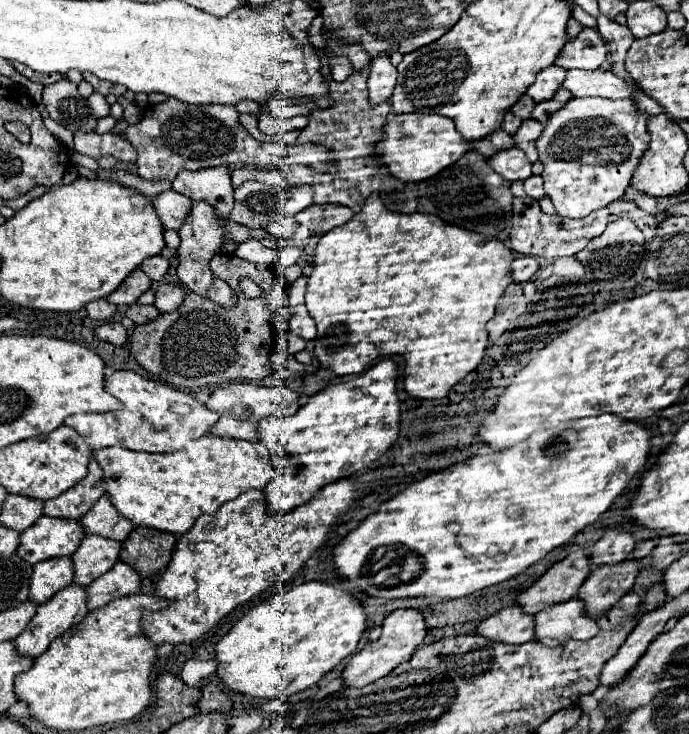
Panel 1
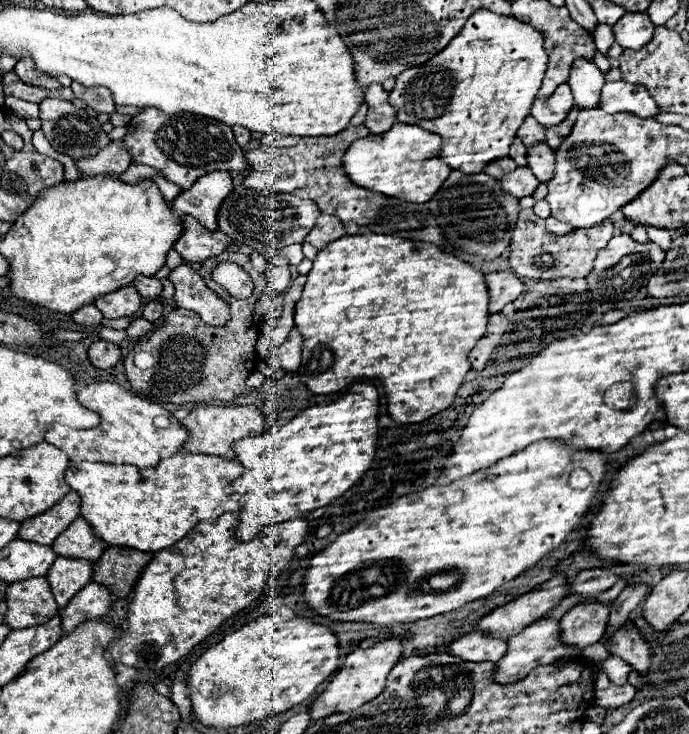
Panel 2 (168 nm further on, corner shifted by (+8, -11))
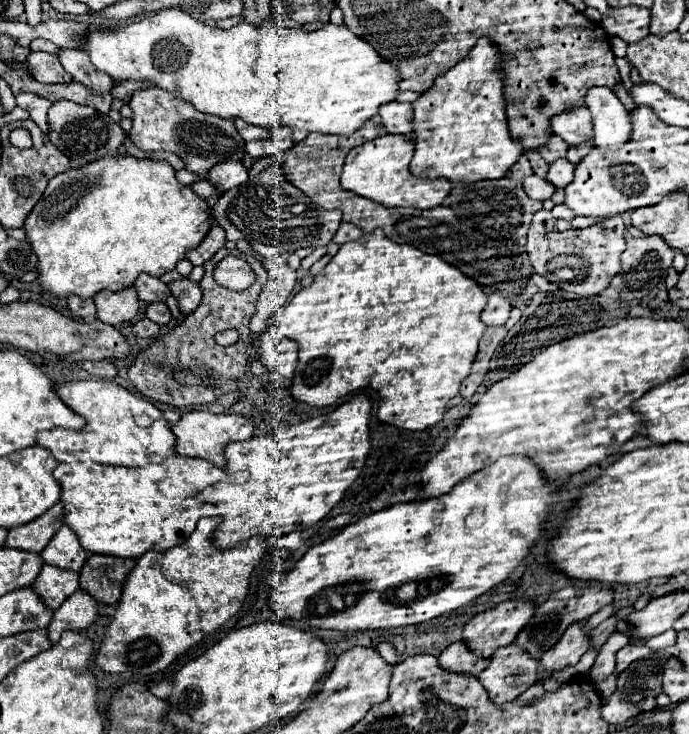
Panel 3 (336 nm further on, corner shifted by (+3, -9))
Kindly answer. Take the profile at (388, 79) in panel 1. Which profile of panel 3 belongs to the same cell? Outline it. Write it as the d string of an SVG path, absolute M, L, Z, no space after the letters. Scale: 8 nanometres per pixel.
M385 103L379 109L379 117L387 129L387 133L403 133L407 137L413 137L413 107L411 103Z

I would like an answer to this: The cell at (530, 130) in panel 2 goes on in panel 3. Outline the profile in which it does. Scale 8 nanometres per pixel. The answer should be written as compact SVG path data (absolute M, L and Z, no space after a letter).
M549 135L549 141L547 141L545 145L541 145L537 151L539 151L539 155L541 155L547 163L553 163L553 161L565 157L567 149L569 149L569 145L565 145L565 141L561 141L561 137Z

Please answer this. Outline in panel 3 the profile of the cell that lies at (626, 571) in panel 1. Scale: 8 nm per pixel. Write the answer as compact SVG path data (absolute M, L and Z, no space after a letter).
M577 621L577 625L569 625L569 629L563 633L561 641L553 645L553 649L545 651L539 665L539 679L545 677L551 671L563 669L567 665L575 665L581 655L589 649L589 631L585 629L587 621Z

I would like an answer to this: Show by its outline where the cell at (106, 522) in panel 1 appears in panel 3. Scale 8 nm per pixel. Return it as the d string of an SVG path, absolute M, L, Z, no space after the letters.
M63 525L57 531L57 535L49 541L49 545L43 549L41 557L49 565L79 571L81 565L85 565L87 561L87 551L81 549L81 543L77 541L75 533L67 525Z

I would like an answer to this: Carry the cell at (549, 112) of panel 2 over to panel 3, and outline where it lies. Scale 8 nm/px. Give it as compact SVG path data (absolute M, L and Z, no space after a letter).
M575 105L573 109L565 109L551 121L551 129L559 135L567 145L579 145L585 139L593 137L591 129L591 113L585 105Z

